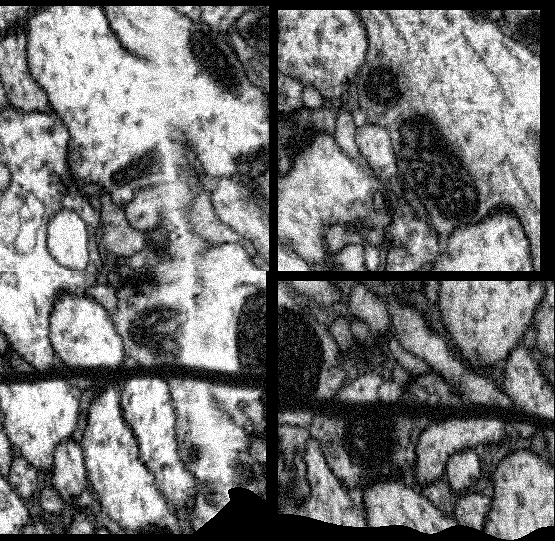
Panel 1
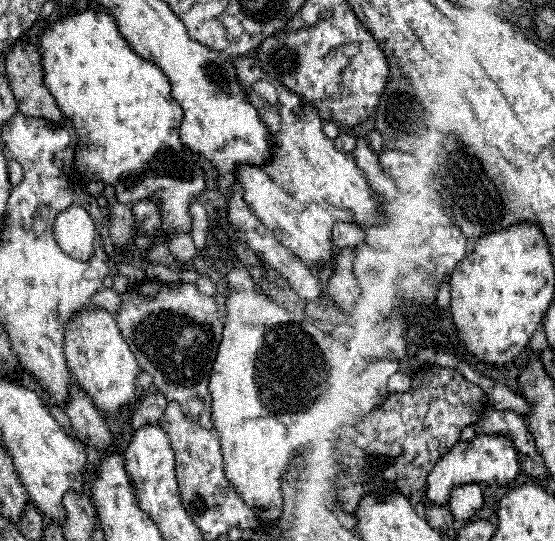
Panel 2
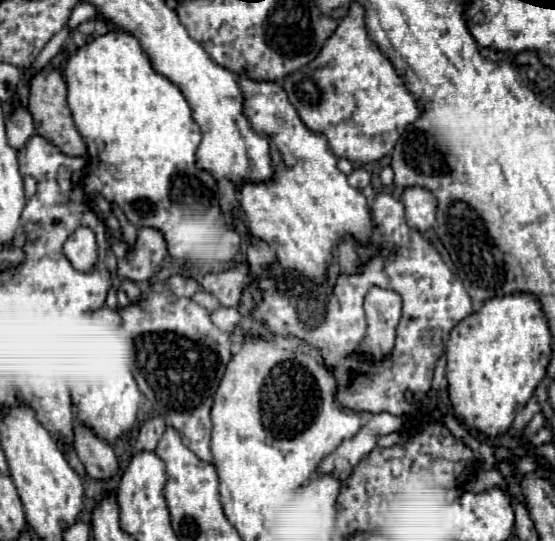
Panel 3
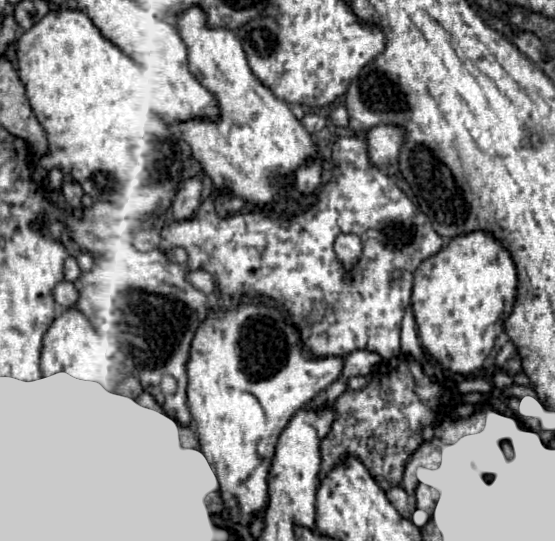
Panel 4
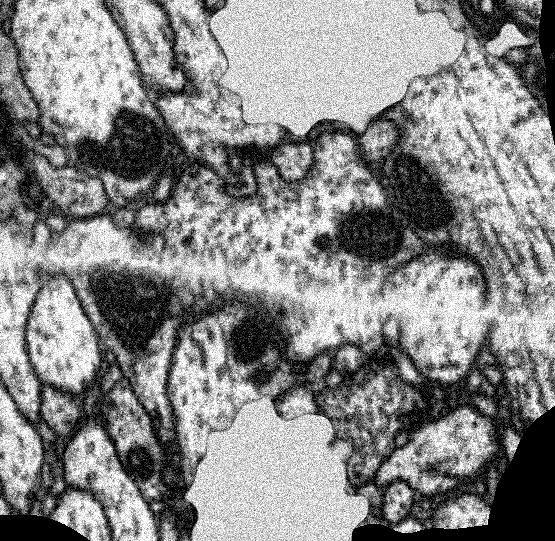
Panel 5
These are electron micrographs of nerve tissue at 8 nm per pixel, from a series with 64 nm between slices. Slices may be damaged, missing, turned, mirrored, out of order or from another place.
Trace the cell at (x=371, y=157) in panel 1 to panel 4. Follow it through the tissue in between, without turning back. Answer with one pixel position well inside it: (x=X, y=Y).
(x=383, y=143)

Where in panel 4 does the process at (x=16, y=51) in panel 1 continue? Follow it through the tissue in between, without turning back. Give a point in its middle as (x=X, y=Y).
(x=5, y=95)

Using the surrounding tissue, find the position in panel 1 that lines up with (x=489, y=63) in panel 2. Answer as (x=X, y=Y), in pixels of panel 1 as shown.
(x=467, y=54)

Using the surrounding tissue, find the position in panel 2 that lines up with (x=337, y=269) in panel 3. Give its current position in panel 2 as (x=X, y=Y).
(x=329, y=236)

